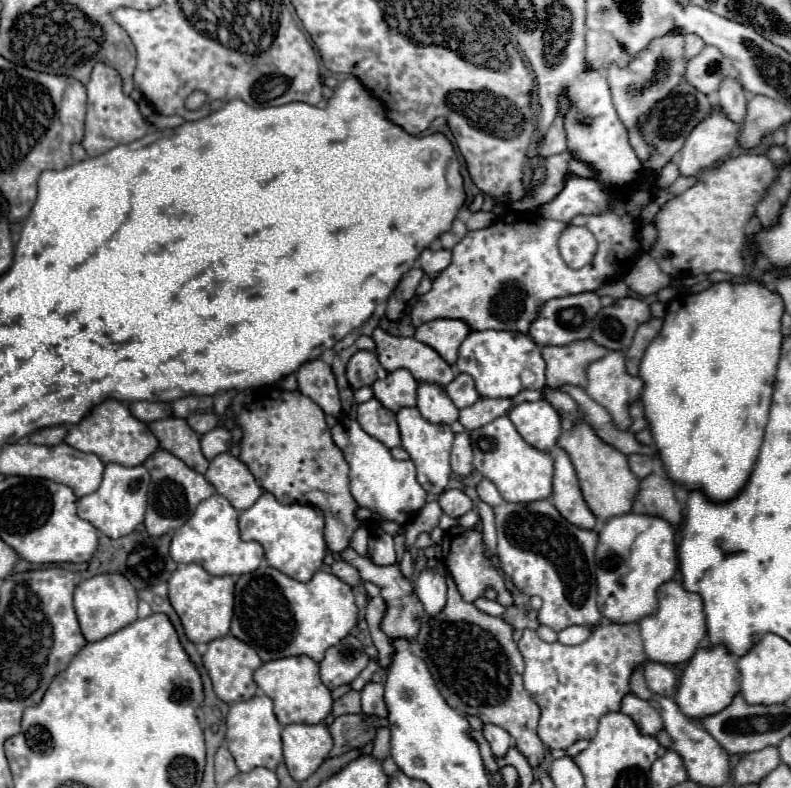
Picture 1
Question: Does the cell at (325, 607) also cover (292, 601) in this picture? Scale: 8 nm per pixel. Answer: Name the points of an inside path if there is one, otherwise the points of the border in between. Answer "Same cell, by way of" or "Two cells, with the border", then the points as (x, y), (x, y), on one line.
Same cell, by way of (300, 609)

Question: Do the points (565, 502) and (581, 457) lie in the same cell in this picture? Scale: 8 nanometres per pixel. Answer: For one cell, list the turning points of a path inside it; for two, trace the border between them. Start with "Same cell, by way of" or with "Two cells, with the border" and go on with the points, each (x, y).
Two cells, with the border (557, 446), (567, 450), (568, 455), (571, 457), (584, 501), (586, 501), (586, 505), (588, 505), (599, 524)

